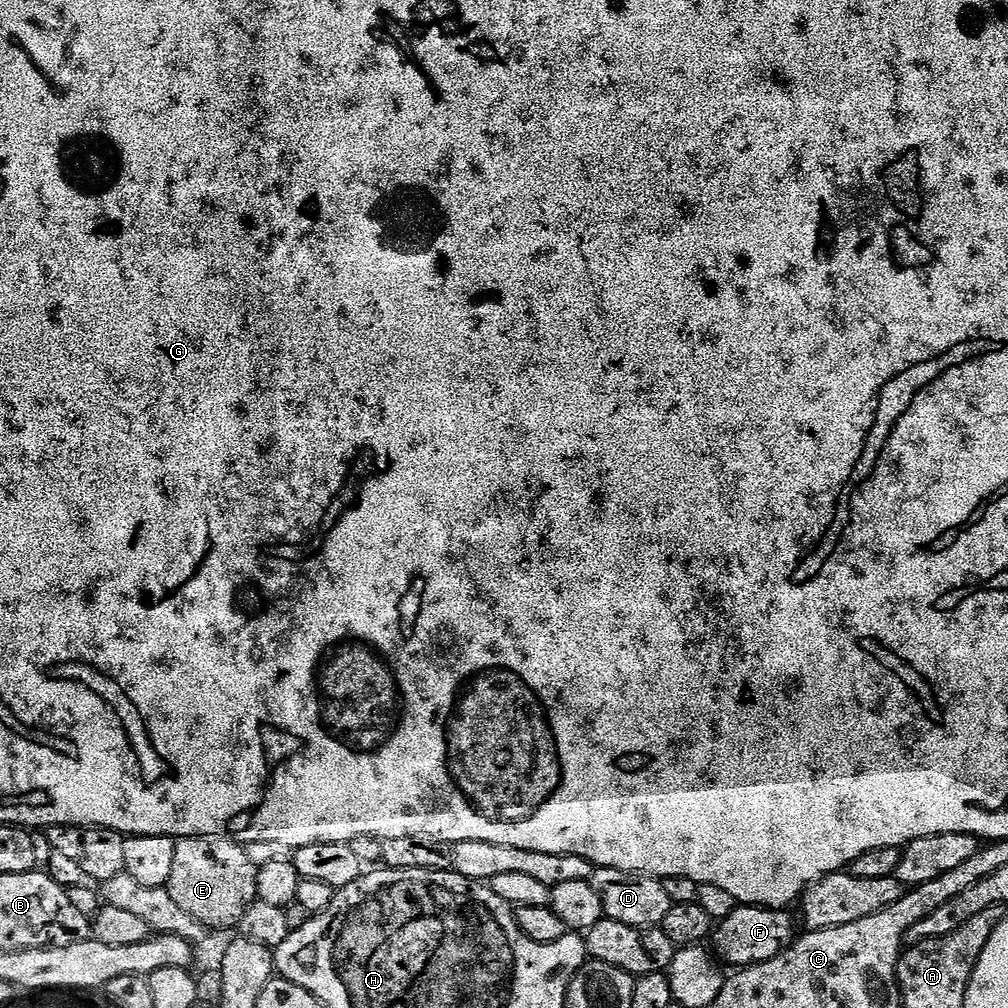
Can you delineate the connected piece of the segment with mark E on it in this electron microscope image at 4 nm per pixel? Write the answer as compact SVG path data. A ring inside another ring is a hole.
M185 836L176 840L174 867L170 869L170 882L167 890L170 897L193 919L207 930L213 928L235 929L242 922L243 915L258 900L257 867L247 857L245 845L230 836Z

